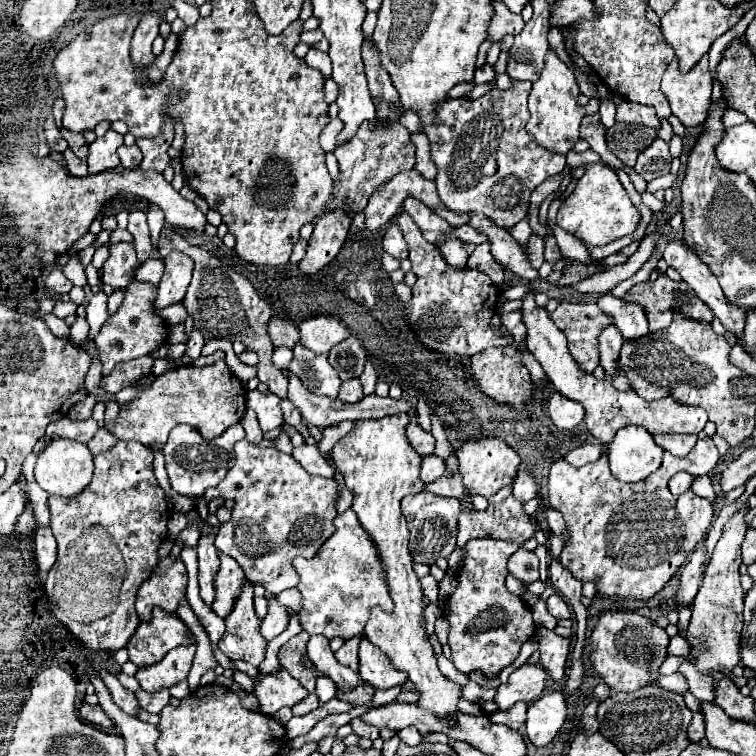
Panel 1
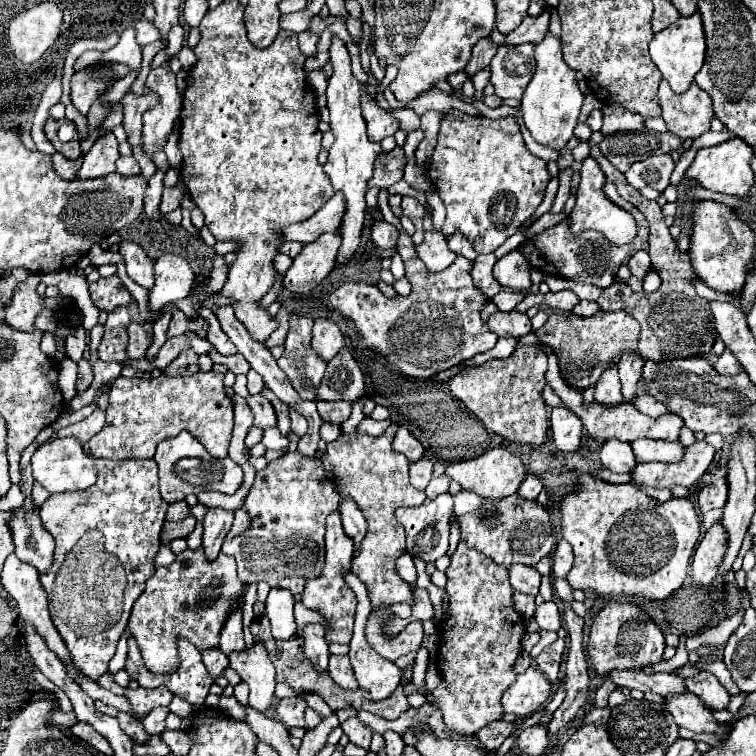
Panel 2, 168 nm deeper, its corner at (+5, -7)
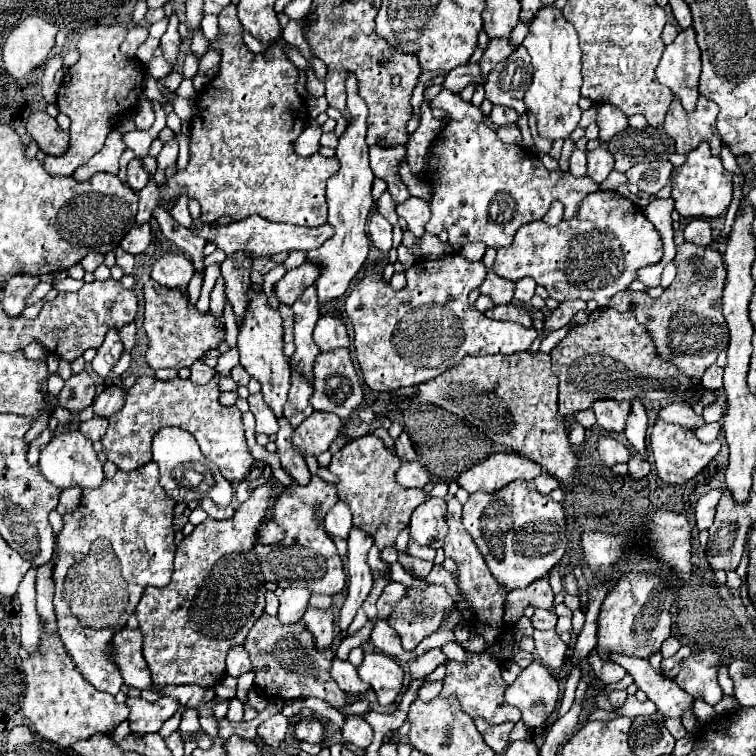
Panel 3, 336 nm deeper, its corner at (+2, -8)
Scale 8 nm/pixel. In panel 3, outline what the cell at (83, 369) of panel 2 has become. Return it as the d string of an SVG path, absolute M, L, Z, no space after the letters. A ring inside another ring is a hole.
M87 370L71 376L57 396L57 404L69 412L81 412L91 406L95 398L95 382Z

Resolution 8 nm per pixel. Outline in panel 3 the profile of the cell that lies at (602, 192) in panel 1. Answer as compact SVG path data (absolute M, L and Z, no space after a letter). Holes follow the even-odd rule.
M605 144L587 152L587 176L591 180L599 184L609 176L611 170L613 170L613 156L609 154Z

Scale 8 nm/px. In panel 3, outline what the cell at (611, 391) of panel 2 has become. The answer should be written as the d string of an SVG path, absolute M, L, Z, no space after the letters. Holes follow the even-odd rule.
M597 400L593 404L593 412L597 416L597 426L611 430L611 432L623 432L627 414L631 410L631 404L627 400Z

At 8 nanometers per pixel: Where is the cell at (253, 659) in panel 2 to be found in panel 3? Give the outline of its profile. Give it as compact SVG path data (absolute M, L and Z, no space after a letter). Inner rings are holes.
M277 712L275 716L271 716L269 720L265 720L259 728L257 734L259 738L263 738L263 742L271 748L279 748L279 744L283 742L285 734L287 734L287 726L289 726L289 718L283 716L281 712Z

